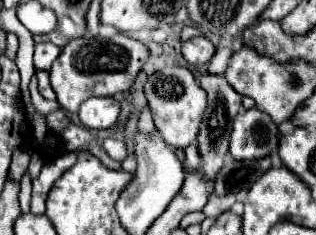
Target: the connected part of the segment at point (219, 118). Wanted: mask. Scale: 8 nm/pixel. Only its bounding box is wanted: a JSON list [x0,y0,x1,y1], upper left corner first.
[198,75,242,179]

